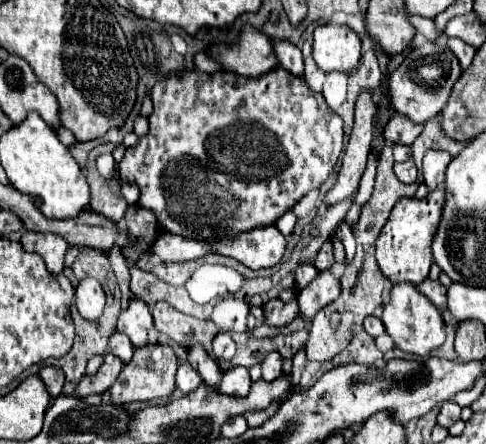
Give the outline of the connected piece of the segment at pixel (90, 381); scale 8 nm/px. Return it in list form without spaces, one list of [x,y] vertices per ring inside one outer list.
[[[106,353],[100,369],[94,375],[86,375],[80,379],[80,383],[74,389],[74,397],[86,397],[90,393],[102,395],[104,391],[108,391],[114,385],[122,367],[124,367],[124,363],[118,357],[114,357],[112,353]]]

